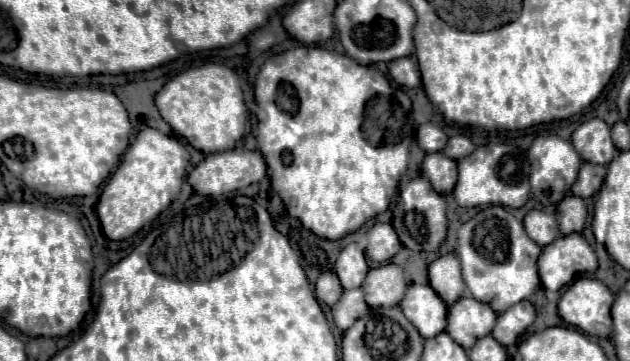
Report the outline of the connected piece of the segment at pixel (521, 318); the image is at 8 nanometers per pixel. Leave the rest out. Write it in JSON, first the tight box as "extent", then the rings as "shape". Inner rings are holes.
{"extent":[492,299,536,345],"shape":[[[524,299],[520,303],[512,305],[506,313],[498,315],[492,335],[496,341],[502,341],[502,345],[516,343],[520,339],[520,335],[524,335],[524,331],[534,323],[534,319],[536,319],[534,303]]]}

